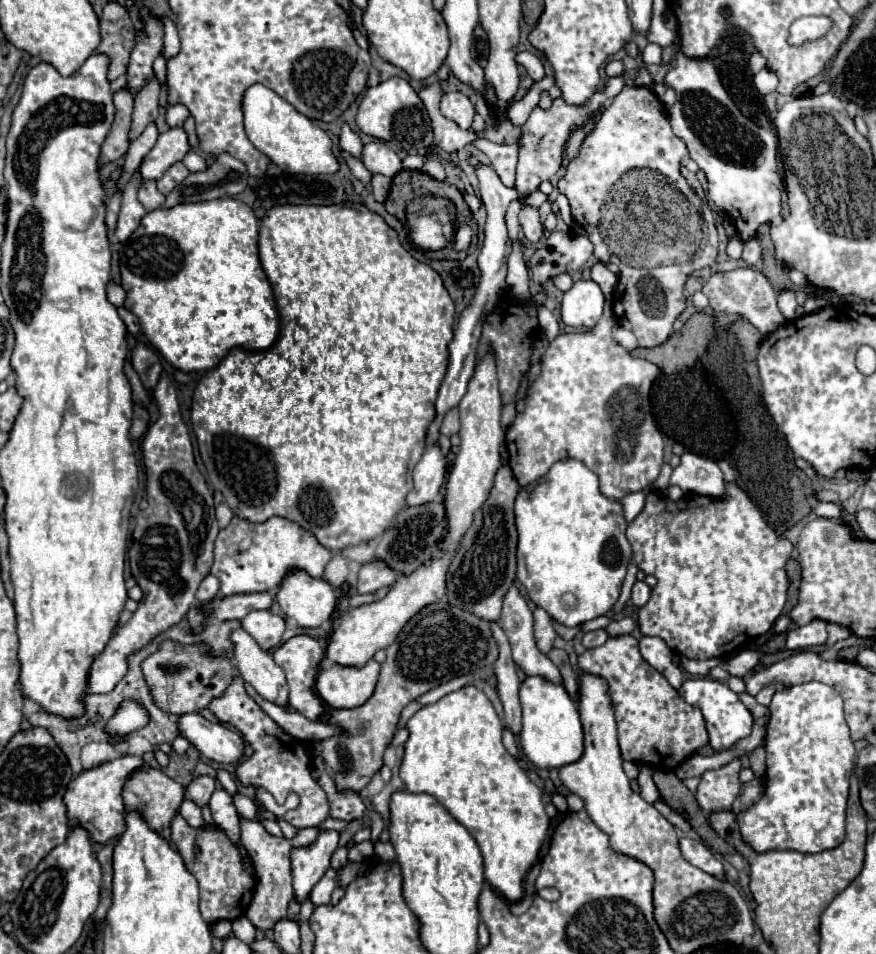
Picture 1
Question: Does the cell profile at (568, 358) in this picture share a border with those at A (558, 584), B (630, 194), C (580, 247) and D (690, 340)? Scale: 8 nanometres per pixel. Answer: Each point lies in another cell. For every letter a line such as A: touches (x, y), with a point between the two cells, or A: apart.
A: touches (586, 467)
B: touches (614, 312)
C: apart
D: touches (646, 359)

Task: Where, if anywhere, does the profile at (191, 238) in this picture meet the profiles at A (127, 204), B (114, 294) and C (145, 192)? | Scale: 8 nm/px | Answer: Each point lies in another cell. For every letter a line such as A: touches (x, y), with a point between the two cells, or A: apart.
A: touches (134, 230)
B: touches (125, 294)
C: touches (156, 208)

